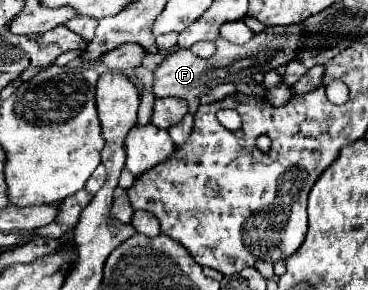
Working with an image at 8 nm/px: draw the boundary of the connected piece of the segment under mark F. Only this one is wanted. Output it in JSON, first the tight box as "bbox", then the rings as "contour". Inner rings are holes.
{"bbox":[153,26,311,100],"contour":[[[273,26],[261,34],[255,34],[251,38],[251,44],[245,44],[243,48],[239,48],[239,46],[223,40],[223,36],[219,36],[217,54],[209,60],[195,56],[191,50],[175,48],[173,52],[169,52],[165,56],[165,60],[155,70],[153,96],[155,98],[177,96],[183,100],[195,100],[195,98],[207,94],[205,88],[211,90],[219,84],[227,84],[227,82],[235,84],[235,82],[239,82],[245,76],[251,76],[255,72],[269,72],[269,70],[275,70],[279,66],[289,64],[307,40],[311,40],[311,38],[305,36],[303,32],[299,32],[299,28],[295,28],[295,26],[283,26],[283,28]]]}

